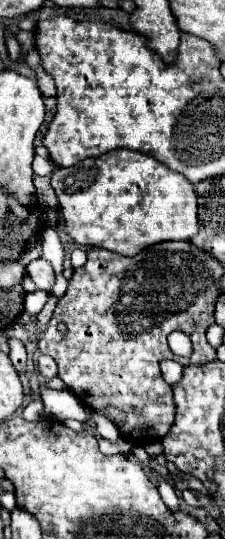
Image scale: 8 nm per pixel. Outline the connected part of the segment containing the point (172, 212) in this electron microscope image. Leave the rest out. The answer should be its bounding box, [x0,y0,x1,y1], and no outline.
[52,149,198,257]

